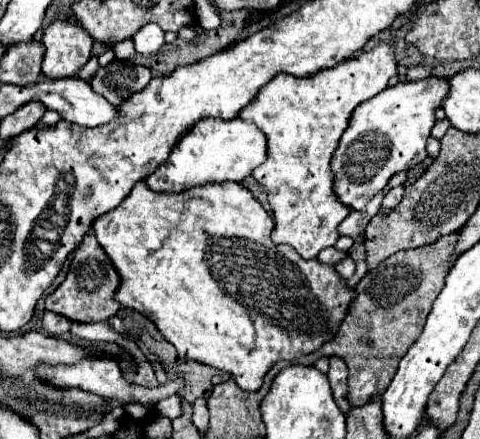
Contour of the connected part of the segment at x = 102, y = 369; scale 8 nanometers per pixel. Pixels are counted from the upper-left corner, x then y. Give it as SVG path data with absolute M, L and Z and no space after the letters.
M90 357L90 359L82 359L80 363L76 365L58 365L58 367L46 367L42 365L40 369L36 369L36 373L50 381L52 385L56 387L80 387L84 391L92 391L104 399L118 399L120 403L130 403L130 401L136 401L136 403L158 403L160 399L164 397L170 397L170 395L176 395L176 391L180 387L184 387L184 381L178 377L178 379L172 379L168 381L166 385L160 385L156 389L146 389L146 387L138 387L138 385L132 385L124 381L124 371L120 367L118 361L112 361L112 359L102 359L102 357Z

